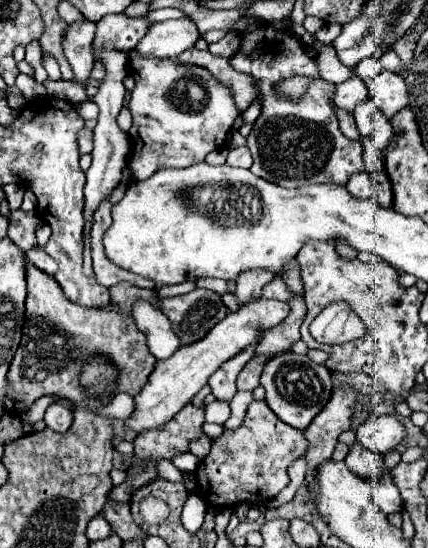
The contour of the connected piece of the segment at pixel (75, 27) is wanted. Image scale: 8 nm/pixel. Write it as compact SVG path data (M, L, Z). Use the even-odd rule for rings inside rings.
M73 22L69 24L63 36L63 50L75 74L73 82L79 86L85 86L93 70L93 62L95 62L93 50L91 50L93 36L95 36L93 22Z

